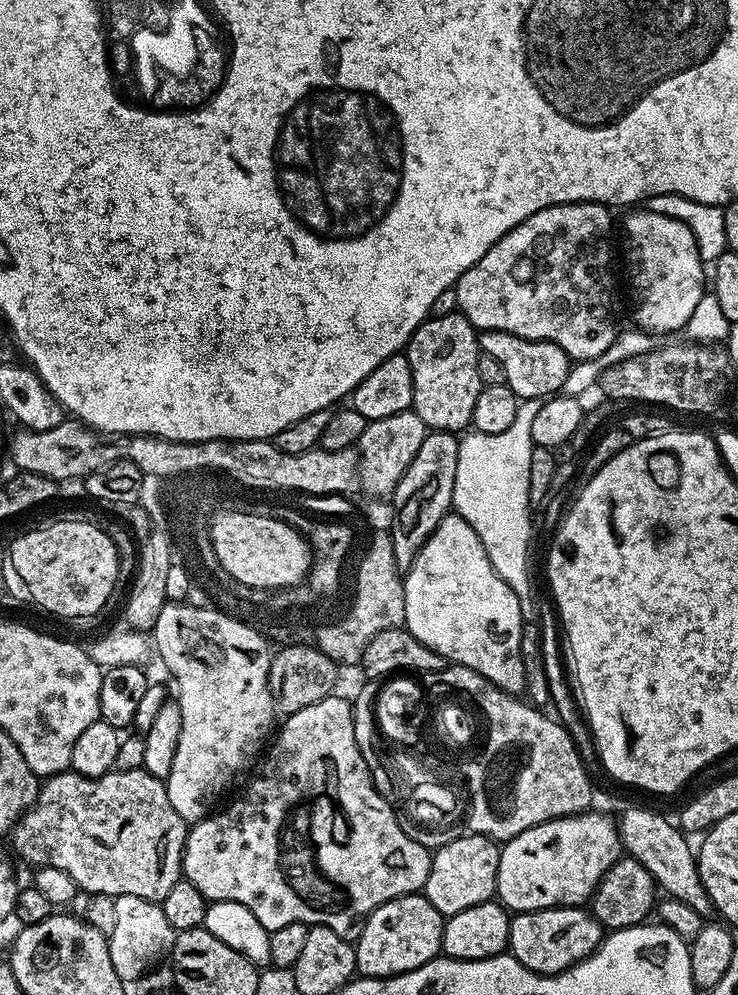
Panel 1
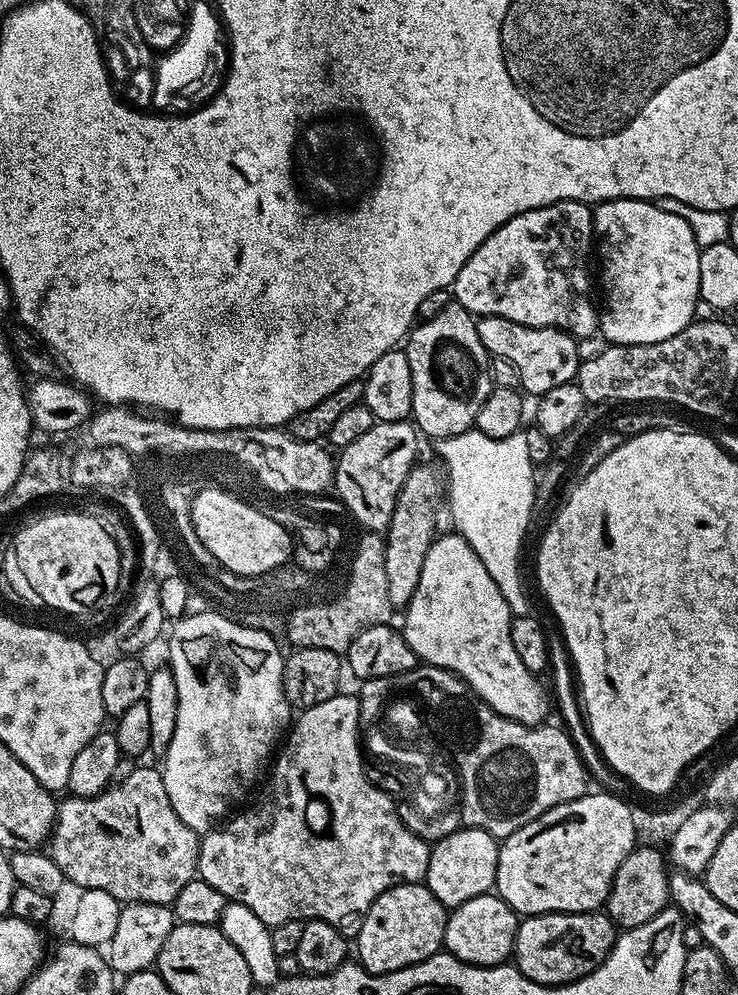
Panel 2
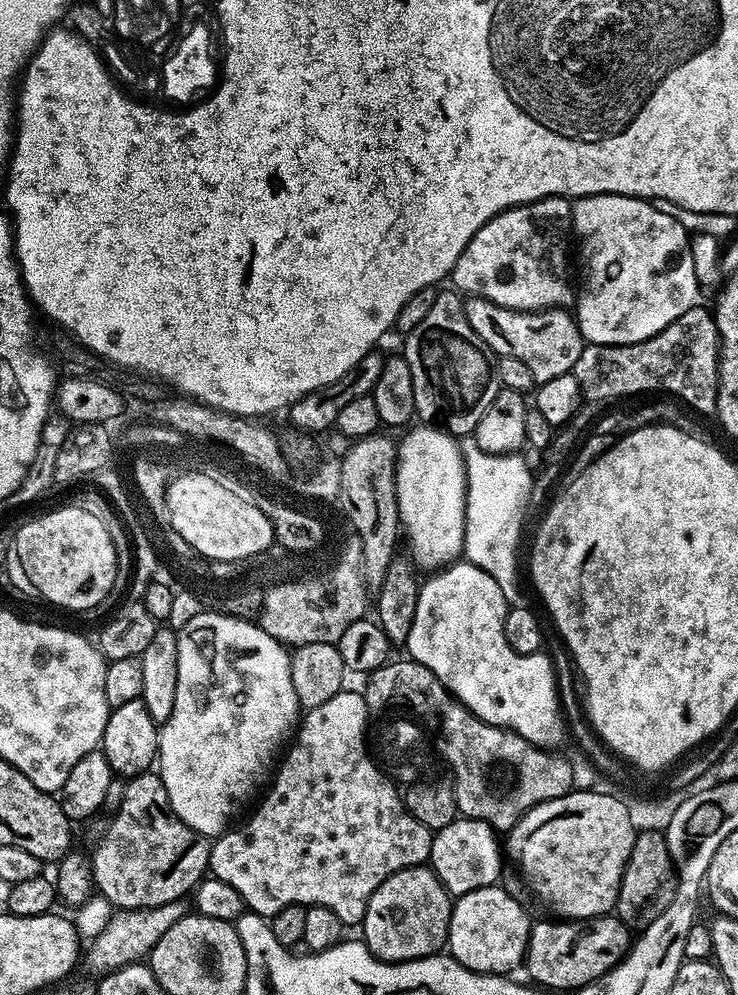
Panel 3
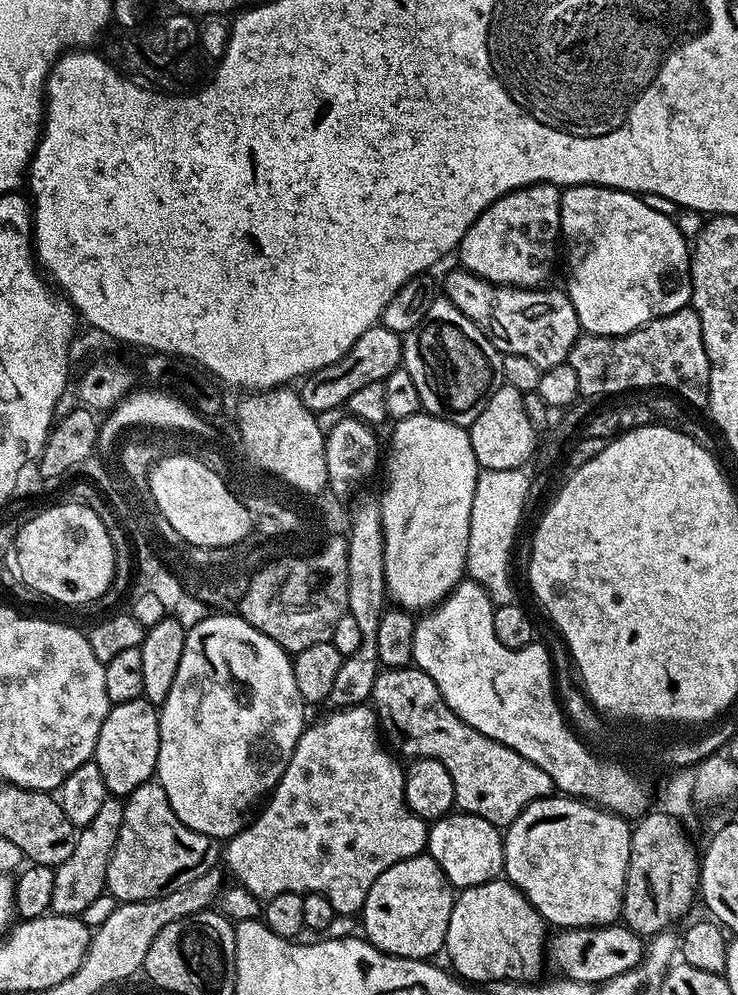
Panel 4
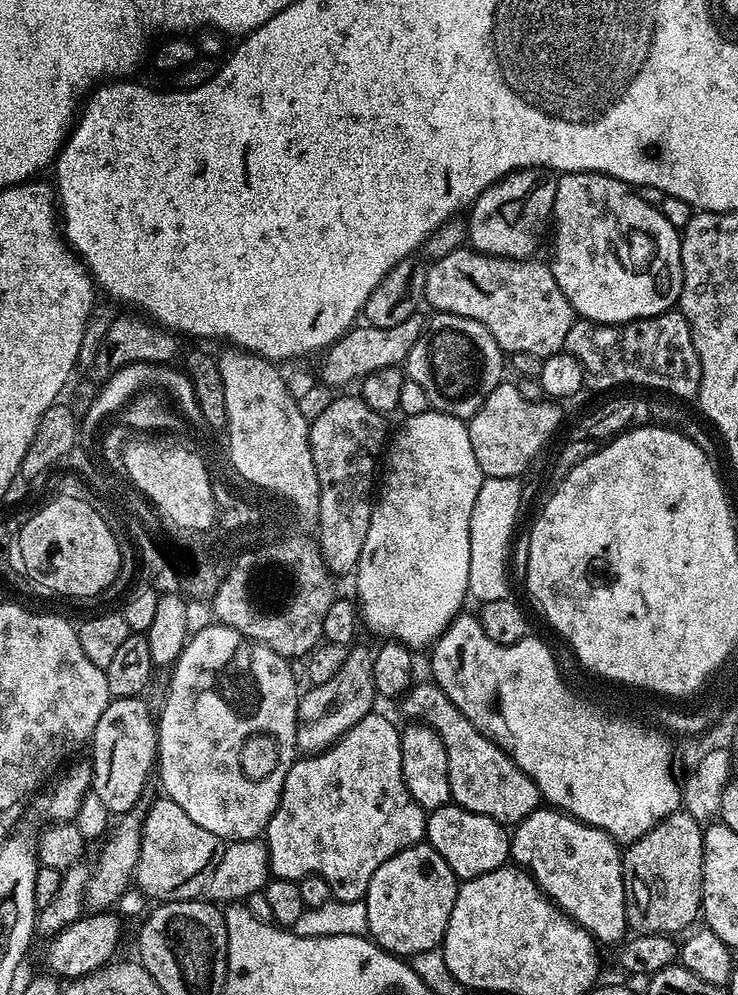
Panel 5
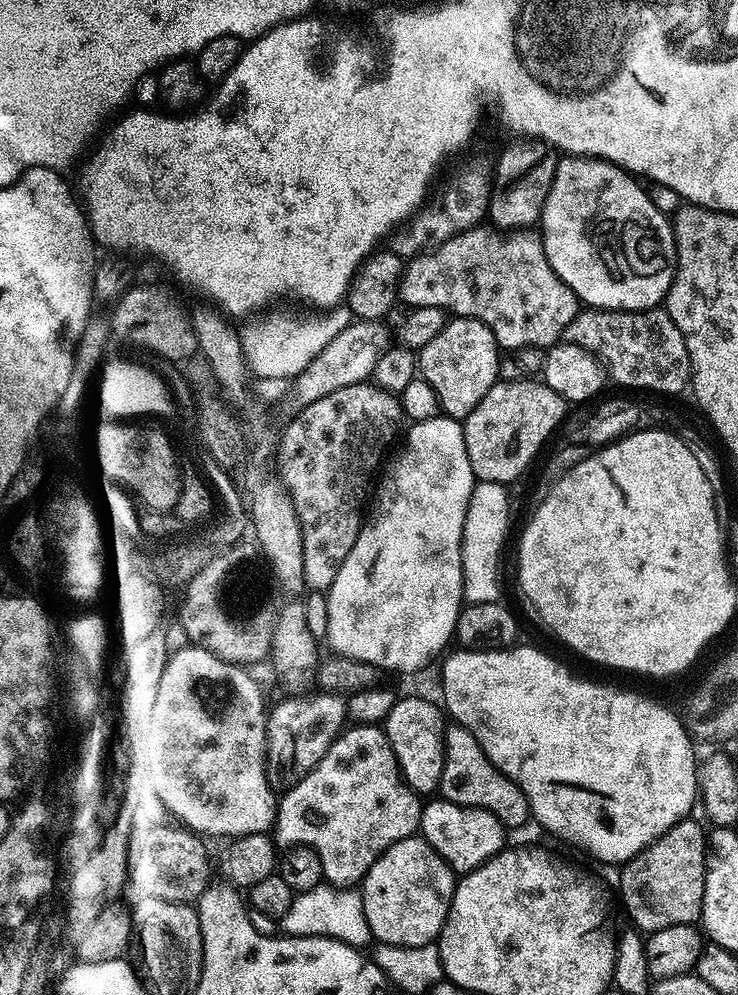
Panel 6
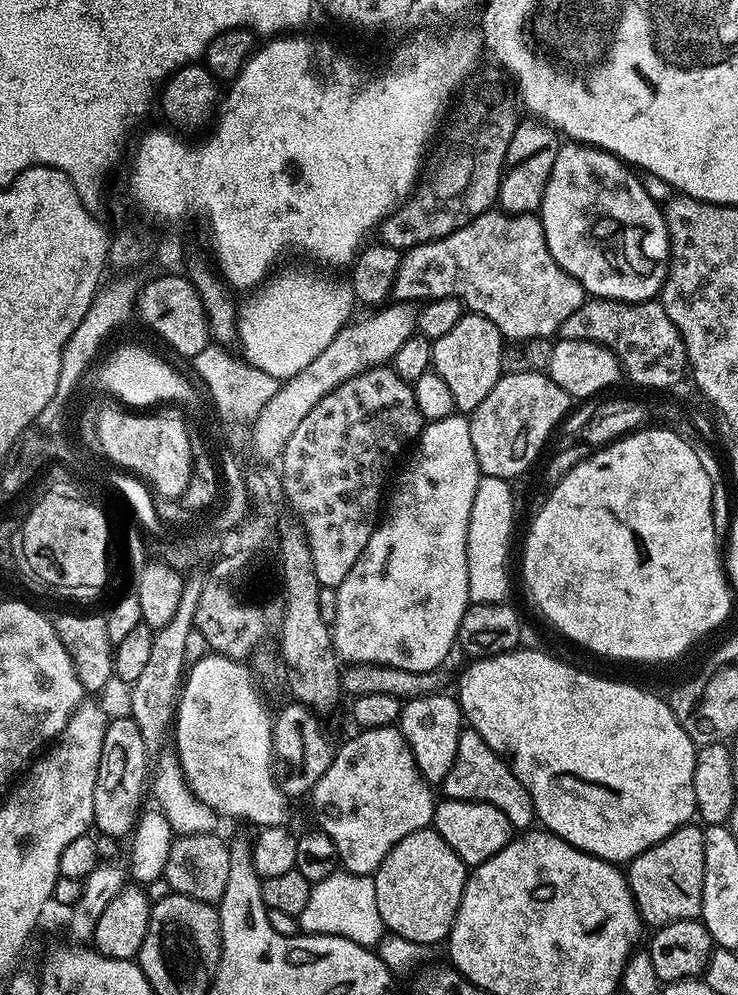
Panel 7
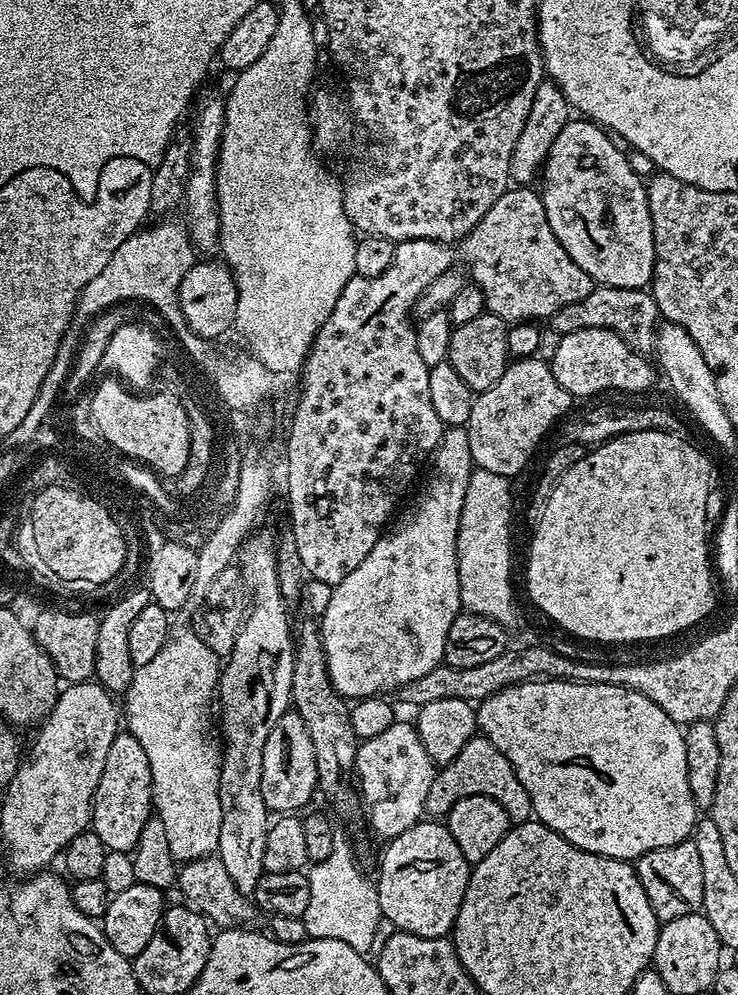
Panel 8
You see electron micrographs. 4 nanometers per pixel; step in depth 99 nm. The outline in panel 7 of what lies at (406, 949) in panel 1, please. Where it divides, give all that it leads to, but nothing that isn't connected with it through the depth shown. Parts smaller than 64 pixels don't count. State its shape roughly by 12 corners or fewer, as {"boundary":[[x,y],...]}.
{"boundary":[[431,827],[374,874],[389,933],[447,941],[469,875]]}

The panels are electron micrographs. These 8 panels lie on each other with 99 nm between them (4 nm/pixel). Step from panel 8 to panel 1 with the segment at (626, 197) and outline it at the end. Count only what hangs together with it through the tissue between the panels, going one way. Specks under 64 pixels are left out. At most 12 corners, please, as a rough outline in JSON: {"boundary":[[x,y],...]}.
{"boundary":[[647,210],[624,220],[635,323],[680,332],[706,295],[692,229]]}

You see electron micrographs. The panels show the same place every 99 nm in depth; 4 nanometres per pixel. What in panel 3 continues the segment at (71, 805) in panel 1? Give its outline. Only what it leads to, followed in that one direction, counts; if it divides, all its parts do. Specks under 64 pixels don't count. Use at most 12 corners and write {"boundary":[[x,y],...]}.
{"boundary":[[162,778],[127,781],[90,852],[113,909],[187,897],[212,840],[177,818]]}

